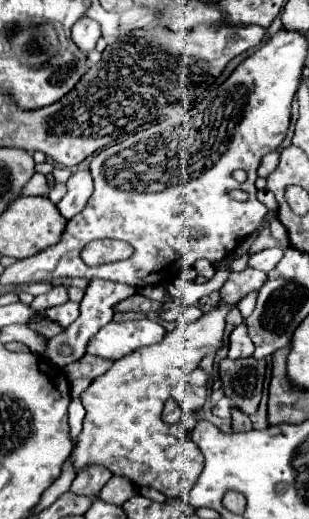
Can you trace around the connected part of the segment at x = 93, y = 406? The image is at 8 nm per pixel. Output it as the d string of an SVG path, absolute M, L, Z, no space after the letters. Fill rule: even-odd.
M251 267L239 273L233 271L221 287L221 307L209 315L203 315L195 323L179 323L175 331L163 337L161 343L143 347L117 359L105 375L91 381L91 385L79 397L87 415L77 437L77 445L71 451L75 473L87 465L101 465L113 475L129 479L139 489L151 487L167 497L175 497L175 481L187 479L193 483L199 477L203 469L203 455L199 453L197 445L193 445L191 435L181 421L167 425L161 419L163 403L173 389L177 373L189 373L189 367L197 367L203 355L215 353L221 347L229 307L239 303L249 291L261 289L265 277L267 275L263 271Z

